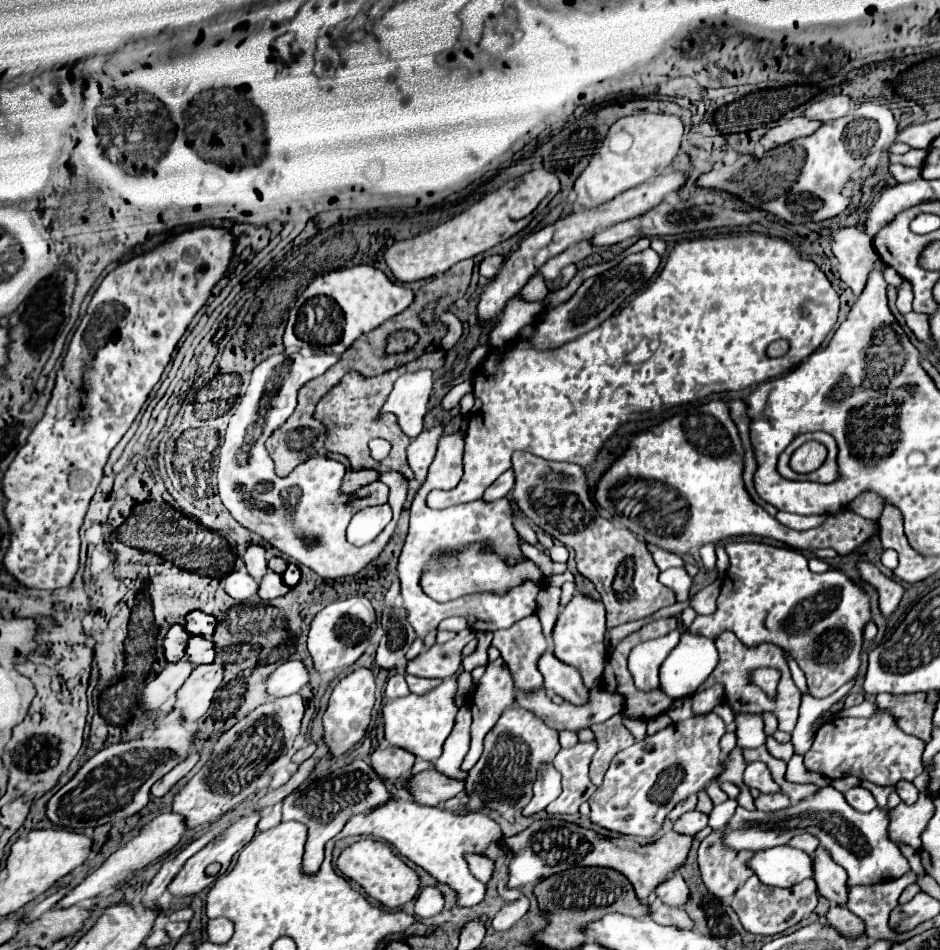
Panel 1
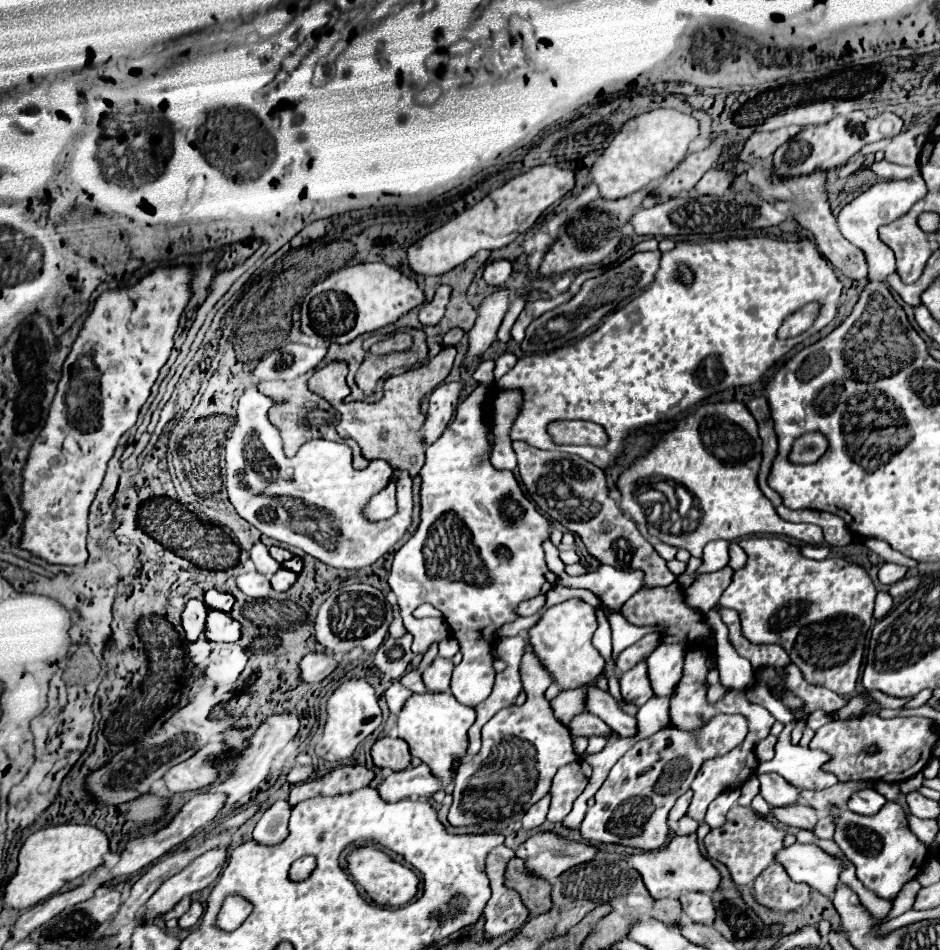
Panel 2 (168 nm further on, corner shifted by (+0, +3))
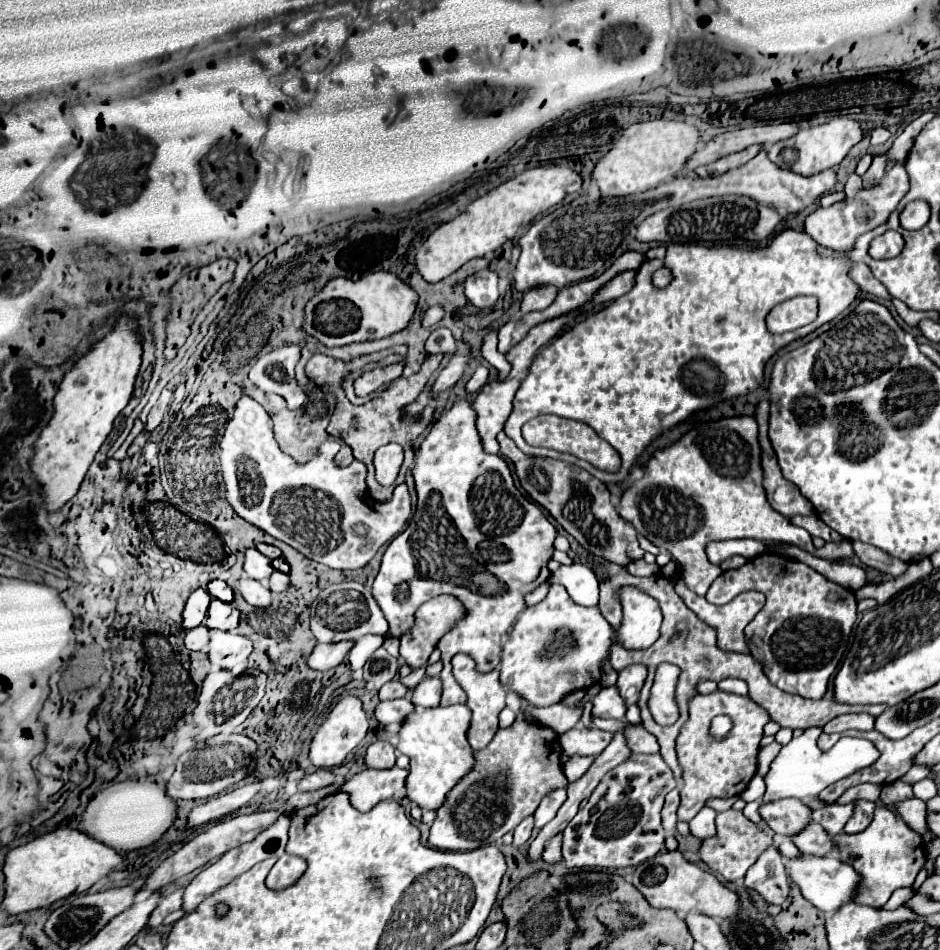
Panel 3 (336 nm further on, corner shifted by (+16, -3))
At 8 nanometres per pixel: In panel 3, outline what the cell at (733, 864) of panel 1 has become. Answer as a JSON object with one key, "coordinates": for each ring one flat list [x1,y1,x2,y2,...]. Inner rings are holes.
{"coordinates":[[732,808,726,812,720,812,716,816,716,828,718,828,718,832,714,836,702,840,698,856,710,870,722,874,726,882,736,882,736,880,744,878,746,870,774,842,774,830,768,830,768,826,764,826,764,822,760,822,760,824,750,822,742,812,736,812]]}

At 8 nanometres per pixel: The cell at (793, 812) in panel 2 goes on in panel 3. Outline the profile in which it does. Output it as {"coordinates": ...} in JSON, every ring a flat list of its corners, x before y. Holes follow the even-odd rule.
{"coordinates":[[810,822,808,826,804,826,804,830,794,834,792,842,802,854,808,856,828,856,828,852,834,850,830,834,824,834,822,826,816,822]]}

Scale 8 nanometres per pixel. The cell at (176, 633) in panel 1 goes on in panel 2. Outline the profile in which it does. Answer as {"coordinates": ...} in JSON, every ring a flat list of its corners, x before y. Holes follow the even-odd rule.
{"coordinates":[[192,598,186,604,186,610,182,612,182,626,186,630,186,640,194,642,202,632,208,616,208,606,204,604,202,598]]}

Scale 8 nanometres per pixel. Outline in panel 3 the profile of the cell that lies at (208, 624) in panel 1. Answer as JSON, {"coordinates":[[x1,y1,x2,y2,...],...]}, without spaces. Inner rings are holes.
{"coordinates":[[212,580,212,582,206,586,206,590,208,590,208,594,210,594,212,598,220,598,222,602,232,602,232,598,234,598,230,586,228,586,226,582,222,582,222,580]]}

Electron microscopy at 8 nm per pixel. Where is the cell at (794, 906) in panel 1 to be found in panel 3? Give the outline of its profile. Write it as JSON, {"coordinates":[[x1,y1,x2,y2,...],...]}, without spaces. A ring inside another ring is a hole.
{"coordinates":[[776,844,770,846,756,860,756,864,750,866,744,886,758,892,768,904,782,904,788,898,788,876]]}

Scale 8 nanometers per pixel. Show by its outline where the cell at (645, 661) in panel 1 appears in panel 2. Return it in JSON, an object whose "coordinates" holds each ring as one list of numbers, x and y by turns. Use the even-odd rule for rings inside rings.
{"coordinates":[[646,662,636,664,636,668,620,676,620,694,626,702,634,702,636,706,642,706,646,700,654,696,646,674]]}

